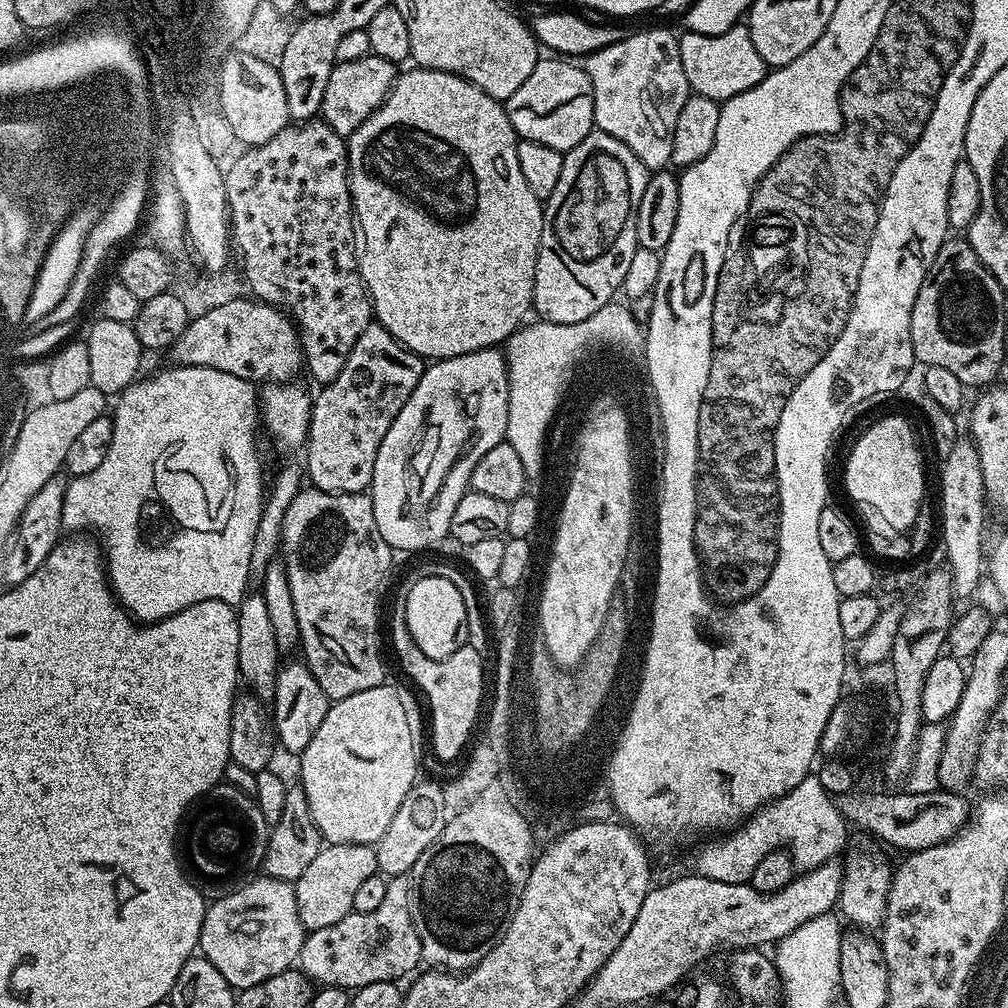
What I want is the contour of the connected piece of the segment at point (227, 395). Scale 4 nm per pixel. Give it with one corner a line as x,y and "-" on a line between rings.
180,368
172,370
176,372
160,372
157,376
152,376
149,380
145,378
137,379
123,392
119,393
118,399
115,401
116,412
114,411
114,438
110,444
110,450
106,454
105,461
98,465
98,470
94,470
94,474
89,476
77,476
69,481
68,492
64,496
64,526
65,529
72,534
80,534
83,528
93,528
94,531
100,532
99,539
102,541
102,552
106,557
106,575
108,583
112,585
112,591
115,592
117,600
120,601
120,607
132,617
133,621
139,622
141,625
155,624
157,620
165,620
174,614
178,614
182,610
186,610
190,606
194,606
198,602
210,602
211,600
221,600
233,606
239,605
240,601
246,595
249,589
248,580
252,576
252,551
254,550
254,534
258,534
258,522
260,515
264,509
264,501
266,499
266,482
264,486
264,472
260,469
260,452
256,449
256,424
258,428
258,392
254,389
253,381
243,380
234,374
226,374
219,372
213,368

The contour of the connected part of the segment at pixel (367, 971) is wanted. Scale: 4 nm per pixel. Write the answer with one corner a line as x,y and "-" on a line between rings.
391,877
386,886
386,898
382,898
378,910
365,916
350,914
334,926
326,926
322,930
308,932
304,937
304,945
300,951
298,968
317,985
329,984
349,990
357,990
370,985
370,983
383,980
396,982
400,980
399,976
404,976
407,972
415,973
417,971
416,963
419,965
422,957
420,939
412,921
412,912
408,909
408,886
409,881
405,877

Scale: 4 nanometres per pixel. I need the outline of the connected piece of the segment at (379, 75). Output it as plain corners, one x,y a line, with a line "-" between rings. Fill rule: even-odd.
371,54
353,61
339,61
333,66
330,80
326,82
324,95
323,119
342,137
351,136
370,114
374,114
384,105
384,100
392,91
398,75
397,65
391,64
386,58

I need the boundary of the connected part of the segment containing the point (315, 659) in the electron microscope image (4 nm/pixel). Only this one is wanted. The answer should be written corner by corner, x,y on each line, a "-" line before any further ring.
308,486
301,490
290,502
290,510
286,510
286,518
280,535
282,545
282,559
286,566
286,578
290,582
290,598
294,598
294,614
298,618
298,630
300,631
299,647
304,647
303,663
318,678
318,686
322,686
329,701
335,702
346,698
350,694
358,694
362,690
376,688
385,683
384,660
380,657
380,587
392,568
392,556
394,549
378,534
378,522
374,522
374,506
371,495
367,491
362,492
323,492
315,486

